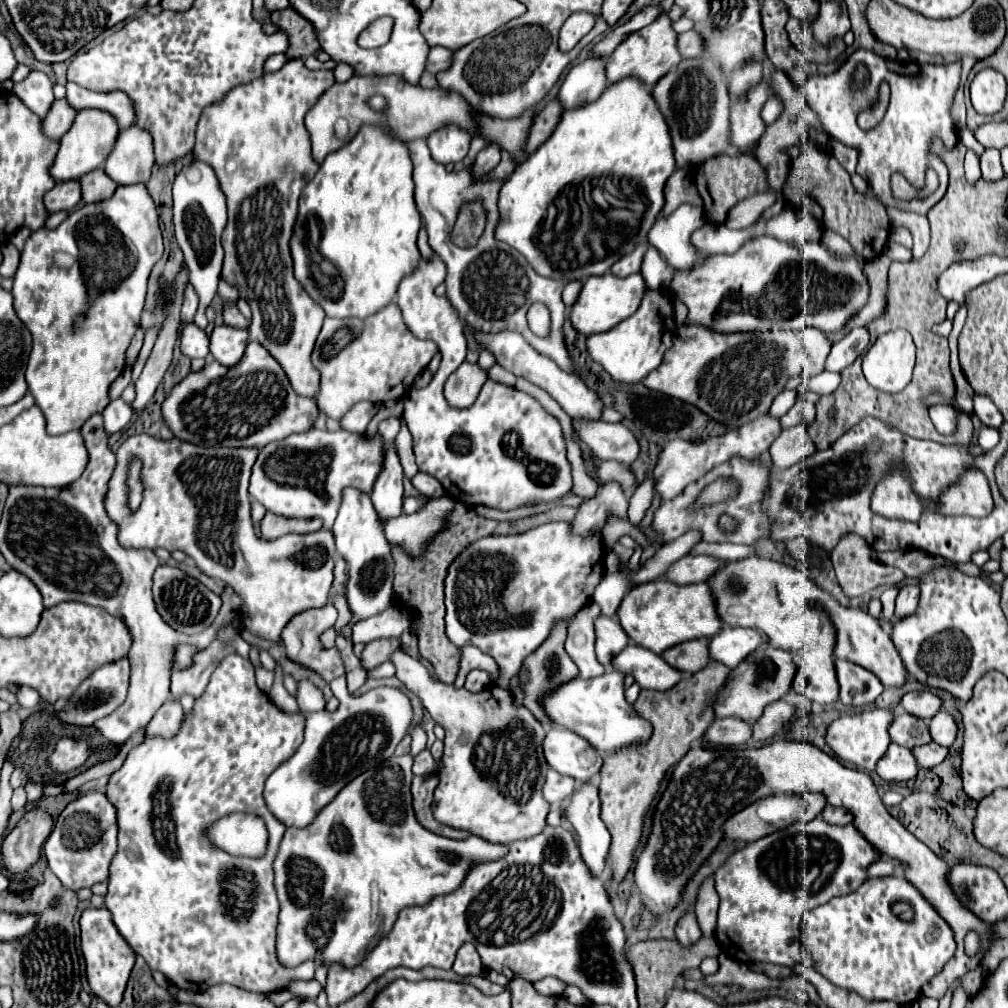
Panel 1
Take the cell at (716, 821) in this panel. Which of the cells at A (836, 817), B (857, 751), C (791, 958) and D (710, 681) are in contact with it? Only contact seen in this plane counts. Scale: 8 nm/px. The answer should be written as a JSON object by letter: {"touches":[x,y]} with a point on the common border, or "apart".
{"A":{"touches":[844,809]},"B":{"touches":[850,766]},"C":{"touches":[867,840]},"D":{"touches":[687,752]}}

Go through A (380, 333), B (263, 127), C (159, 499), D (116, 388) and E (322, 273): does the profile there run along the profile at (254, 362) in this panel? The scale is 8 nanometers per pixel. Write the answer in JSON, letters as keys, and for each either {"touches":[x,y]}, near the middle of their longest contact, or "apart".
{"A":{"touches":[316,405]},"B":{"touches":[282,369]},"C":{"touches":[215,447]},"D":"apart","E":"apart"}

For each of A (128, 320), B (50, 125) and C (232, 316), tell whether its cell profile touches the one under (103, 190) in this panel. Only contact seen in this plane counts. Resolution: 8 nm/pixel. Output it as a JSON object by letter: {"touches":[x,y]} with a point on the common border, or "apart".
{"A":{"touches":[103,200]},"B":"apart","C":"apart"}

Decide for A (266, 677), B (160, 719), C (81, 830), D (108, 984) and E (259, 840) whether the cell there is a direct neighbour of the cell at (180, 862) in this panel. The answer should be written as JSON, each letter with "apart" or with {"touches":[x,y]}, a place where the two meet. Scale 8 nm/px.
{"A":{"touches":[258,684]},"B":{"touches":[170,736]},"C":{"touches":[117,831]},"D":{"touches":[119,932]},"E":{"touches":[233,853]}}

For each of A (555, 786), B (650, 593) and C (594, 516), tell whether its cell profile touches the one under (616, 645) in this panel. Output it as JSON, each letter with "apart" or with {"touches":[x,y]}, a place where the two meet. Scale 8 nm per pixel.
{"A":"apart","B":{"touches":[623,629]},"C":"apart"}

